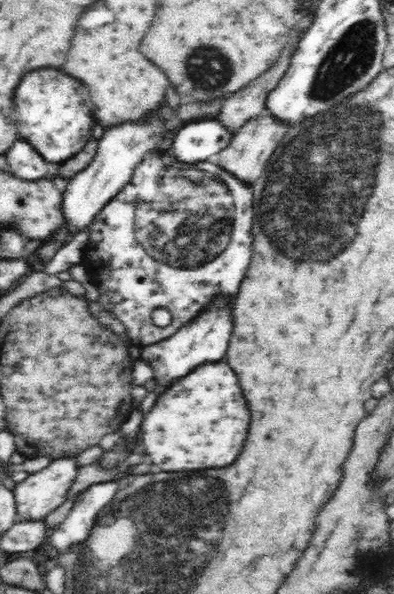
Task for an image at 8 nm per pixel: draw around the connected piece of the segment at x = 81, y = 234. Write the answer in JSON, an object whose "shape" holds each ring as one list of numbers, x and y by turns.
{"shape":[[90,227,75,233,65,246,62,246,53,258,39,267,48,274,58,275,61,271,69,270,74,265,80,264,84,257,84,249,90,237]]}

